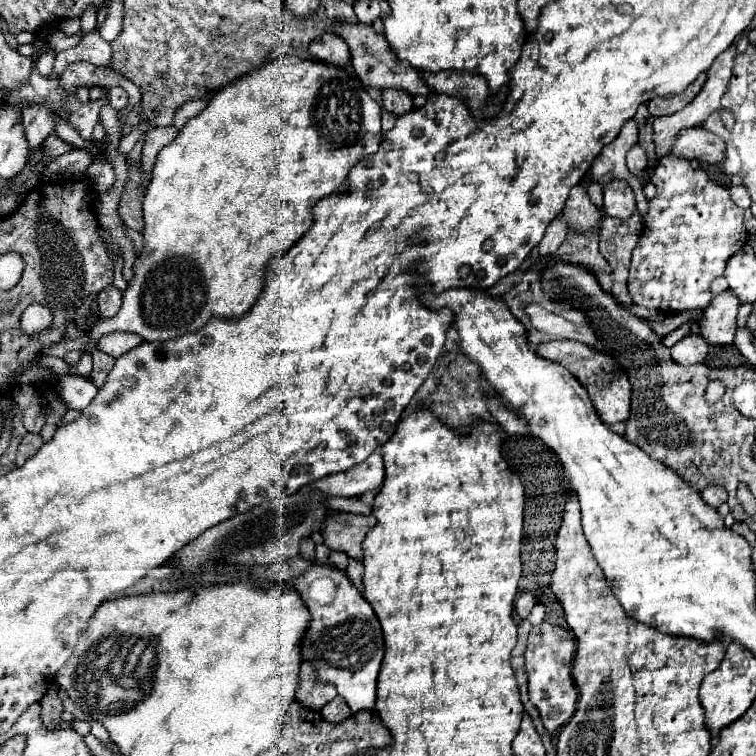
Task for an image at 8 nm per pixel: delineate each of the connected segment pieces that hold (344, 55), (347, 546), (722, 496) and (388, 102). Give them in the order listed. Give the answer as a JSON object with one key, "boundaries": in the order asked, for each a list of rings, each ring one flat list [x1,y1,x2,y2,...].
{"boundaries":[[[323,33,323,35,315,37,309,45,309,51,315,59,319,59,323,63,333,63,337,67,343,67,351,59,347,43,335,33]],[[335,513,329,515,321,523,321,535,325,545,335,551,345,551,349,557,363,559,361,543,369,527,375,525,373,515,357,515,357,513]],[[709,485,707,489,703,489,701,491,701,497,705,499,705,503,709,503,709,505,713,505,713,507,719,507,721,503,725,503,727,501,727,491,719,485]],[[383,91,383,105,391,115,403,115,411,111,413,107,413,97,405,95,403,91]]]}

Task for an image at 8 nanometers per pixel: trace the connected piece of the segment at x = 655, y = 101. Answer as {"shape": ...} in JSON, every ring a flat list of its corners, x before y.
{"shape":[[701,73,683,93,679,93,679,95,667,95,667,97,653,97,647,103,649,105,649,113,653,117,659,117,659,115,669,115,669,113,675,113,675,111,683,109,701,91,705,79,707,79,707,73]]}

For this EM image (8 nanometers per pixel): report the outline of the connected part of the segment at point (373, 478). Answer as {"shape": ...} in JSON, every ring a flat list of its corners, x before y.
{"shape":[[377,449,375,453,371,453,371,457,367,457,367,461,343,473,327,475,319,481,313,481,309,487,319,489,327,495,341,495,341,497,359,497,365,491,377,489,385,479,385,467,379,453,381,451]]}

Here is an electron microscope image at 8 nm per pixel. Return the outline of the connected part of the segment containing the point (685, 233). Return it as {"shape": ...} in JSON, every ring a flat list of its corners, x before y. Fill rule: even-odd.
{"shape":[[661,157,655,173,651,175,651,183,657,187,657,195,649,201,649,211,643,223,645,227,637,247,633,249,627,281,629,295,637,305,665,313,705,309,713,299,713,293,709,291,711,281,723,275,727,259,749,239,743,225,743,209,733,205,725,187,711,183,703,169,693,169,689,161,681,157]]}

